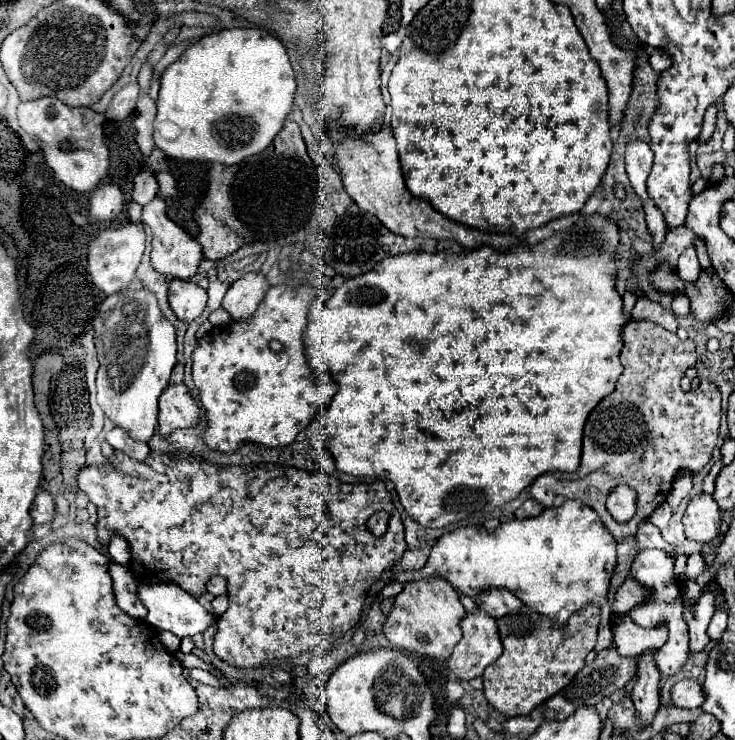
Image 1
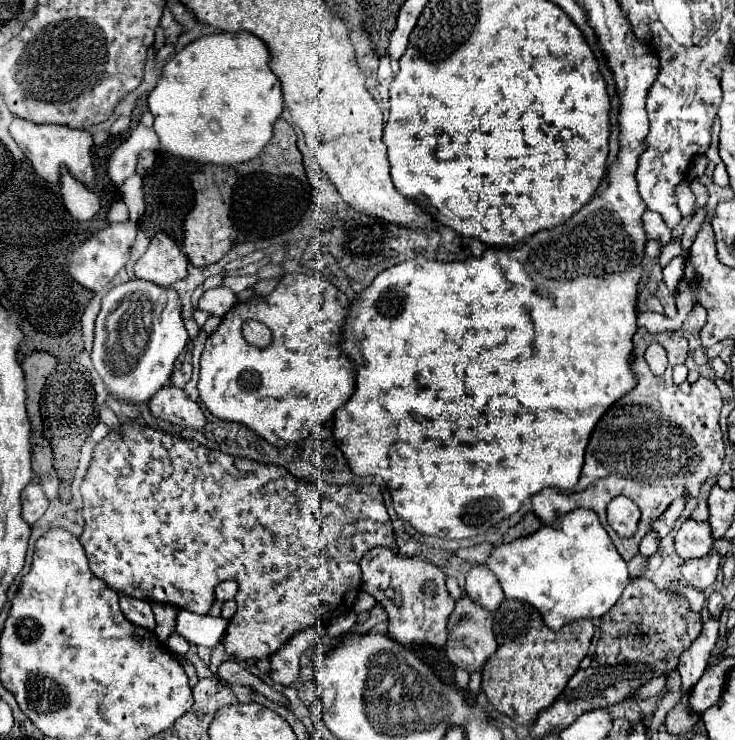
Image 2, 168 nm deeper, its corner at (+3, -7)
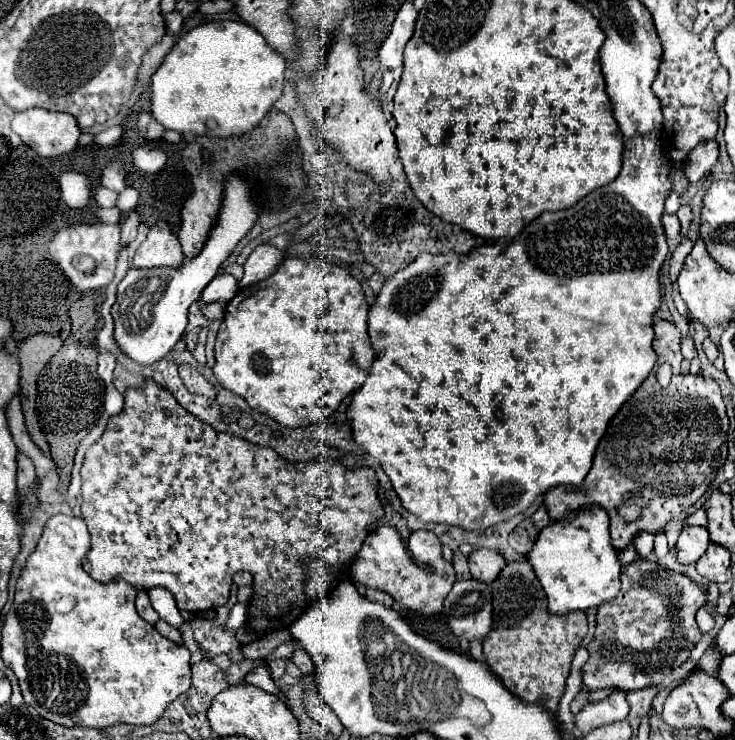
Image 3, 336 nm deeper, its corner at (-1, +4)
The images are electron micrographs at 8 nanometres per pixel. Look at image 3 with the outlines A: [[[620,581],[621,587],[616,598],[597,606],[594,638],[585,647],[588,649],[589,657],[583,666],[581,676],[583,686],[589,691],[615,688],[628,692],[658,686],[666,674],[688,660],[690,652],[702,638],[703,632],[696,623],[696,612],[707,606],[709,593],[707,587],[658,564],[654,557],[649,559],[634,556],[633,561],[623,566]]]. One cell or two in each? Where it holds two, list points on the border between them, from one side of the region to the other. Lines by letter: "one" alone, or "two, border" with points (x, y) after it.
A: one

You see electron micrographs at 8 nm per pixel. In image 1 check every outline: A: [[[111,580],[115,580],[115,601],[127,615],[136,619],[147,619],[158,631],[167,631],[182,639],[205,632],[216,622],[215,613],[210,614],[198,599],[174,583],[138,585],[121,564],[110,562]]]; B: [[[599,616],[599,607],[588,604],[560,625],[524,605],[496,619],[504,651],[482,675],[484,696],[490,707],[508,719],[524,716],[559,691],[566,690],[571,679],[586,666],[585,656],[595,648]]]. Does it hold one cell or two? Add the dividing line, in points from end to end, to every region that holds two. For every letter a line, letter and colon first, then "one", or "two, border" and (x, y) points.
A: two, border (138, 585), (137, 594), (146, 607), (146, 618)
B: one

